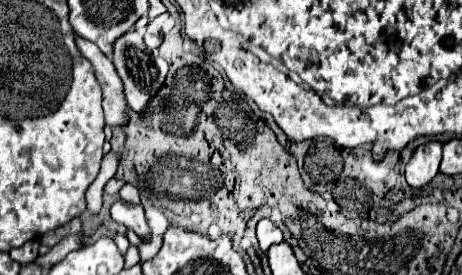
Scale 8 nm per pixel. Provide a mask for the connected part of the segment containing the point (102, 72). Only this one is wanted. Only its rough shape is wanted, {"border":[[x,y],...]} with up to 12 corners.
{"border":[[76,38],[104,92],[106,124],[126,126],[122,80],[96,44]]}

